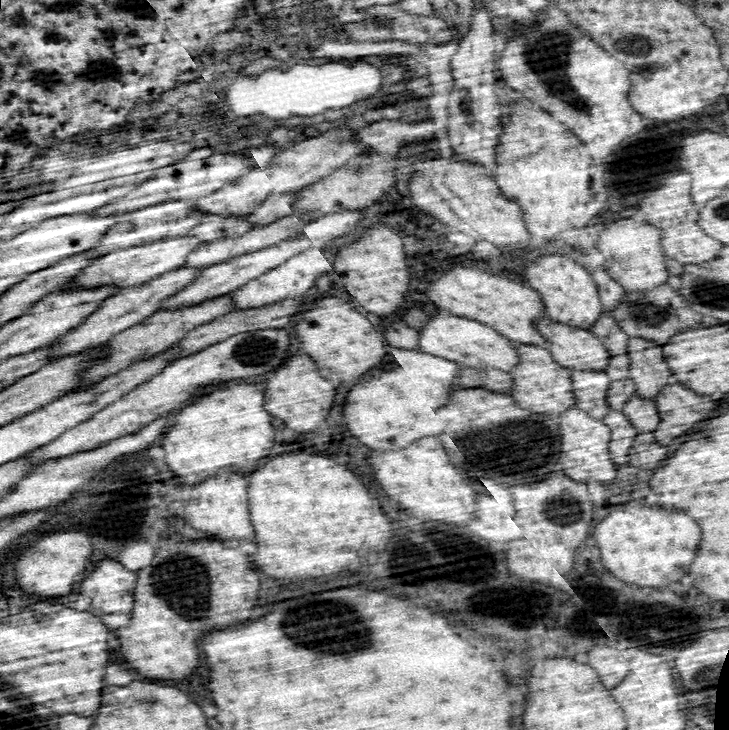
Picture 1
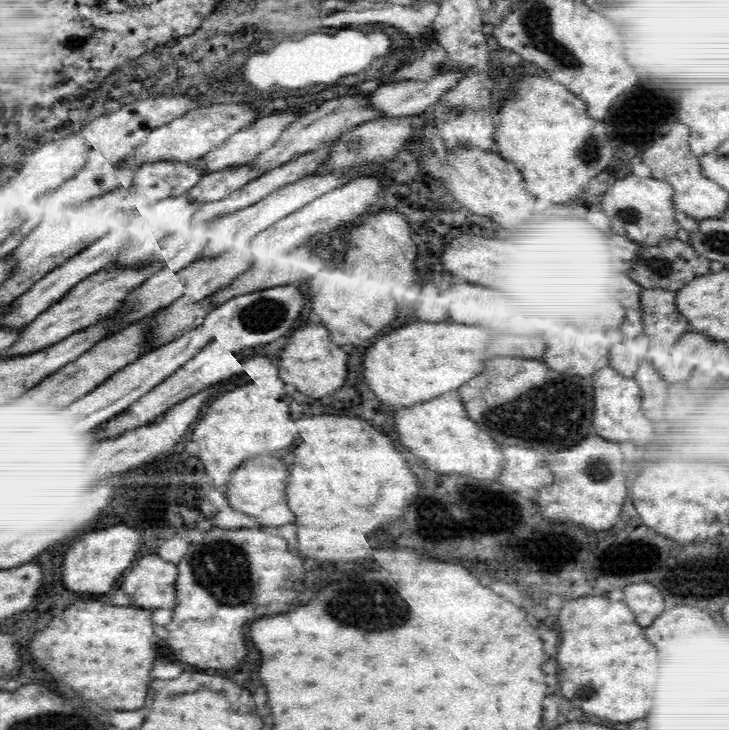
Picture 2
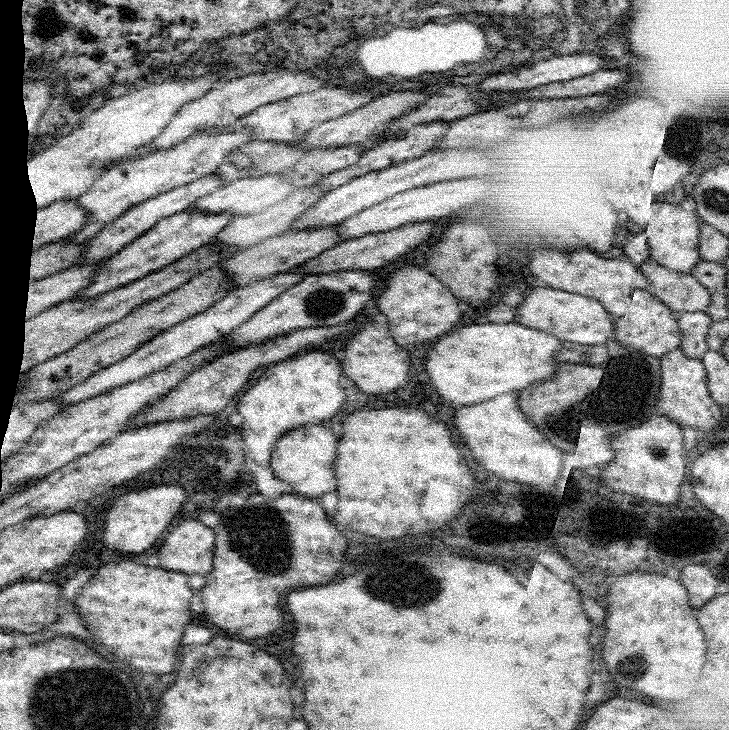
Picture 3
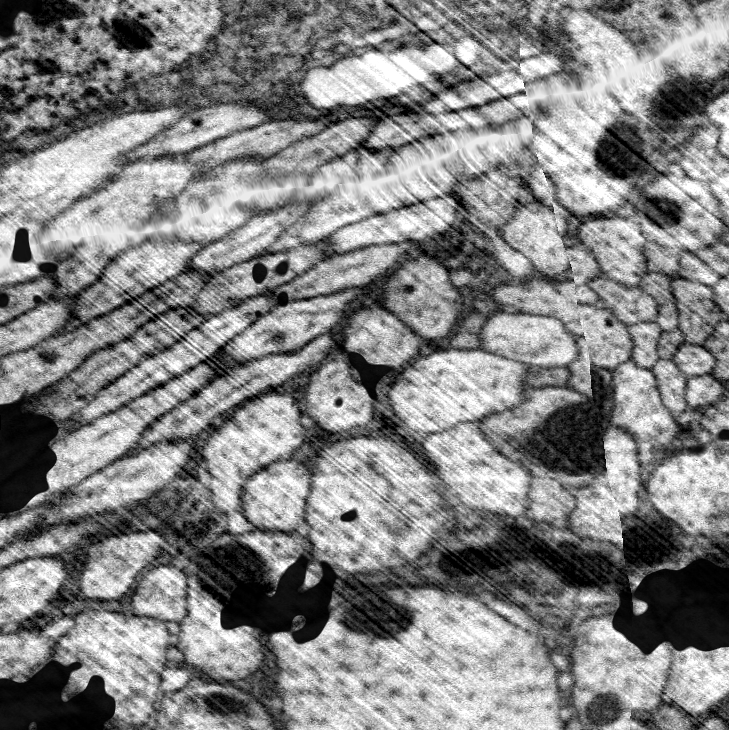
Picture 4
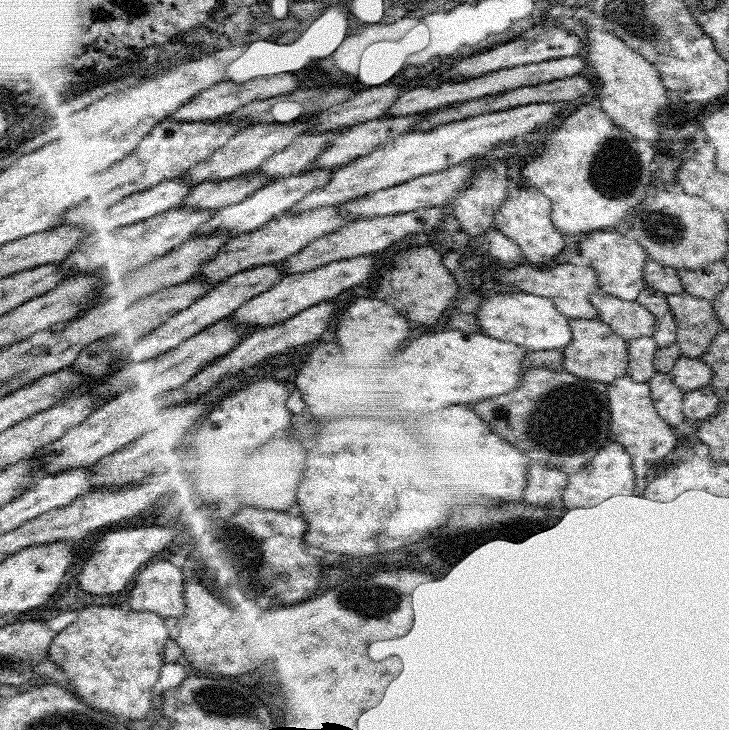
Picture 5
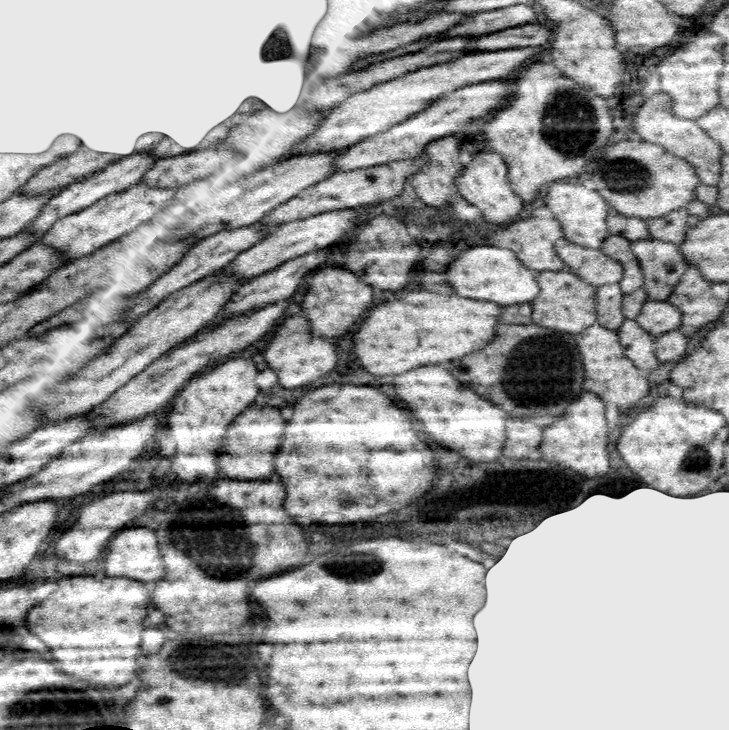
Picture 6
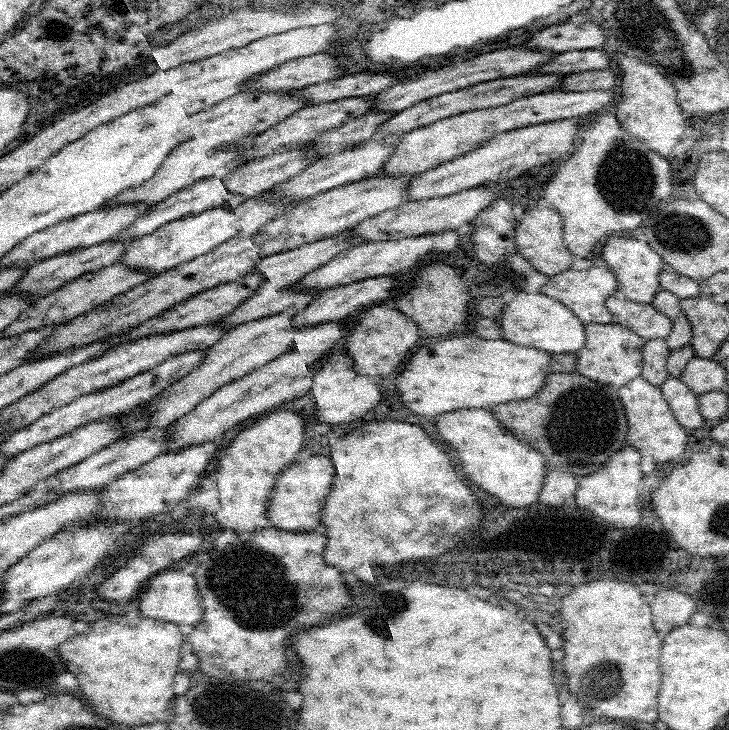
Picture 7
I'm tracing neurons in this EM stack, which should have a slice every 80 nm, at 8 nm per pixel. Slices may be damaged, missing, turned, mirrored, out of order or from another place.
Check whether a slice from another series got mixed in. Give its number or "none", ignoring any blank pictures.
none

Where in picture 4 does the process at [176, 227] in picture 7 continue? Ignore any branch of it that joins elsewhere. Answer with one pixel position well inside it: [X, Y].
[129, 276]

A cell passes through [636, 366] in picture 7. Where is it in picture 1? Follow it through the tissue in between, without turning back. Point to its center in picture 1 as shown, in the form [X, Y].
[540, 385]

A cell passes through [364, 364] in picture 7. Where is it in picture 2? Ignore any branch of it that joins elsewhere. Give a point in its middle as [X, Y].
[355, 306]

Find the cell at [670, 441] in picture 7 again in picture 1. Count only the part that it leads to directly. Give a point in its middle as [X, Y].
[584, 457]

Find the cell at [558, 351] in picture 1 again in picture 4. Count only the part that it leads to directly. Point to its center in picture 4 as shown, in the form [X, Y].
[633, 307]

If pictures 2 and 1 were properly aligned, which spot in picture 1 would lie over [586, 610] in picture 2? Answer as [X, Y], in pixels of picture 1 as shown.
[559, 670]

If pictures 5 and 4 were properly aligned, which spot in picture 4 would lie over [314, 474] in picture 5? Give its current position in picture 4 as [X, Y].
[328, 495]

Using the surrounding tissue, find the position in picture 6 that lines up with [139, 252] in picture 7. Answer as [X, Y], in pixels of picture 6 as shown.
[76, 225]

